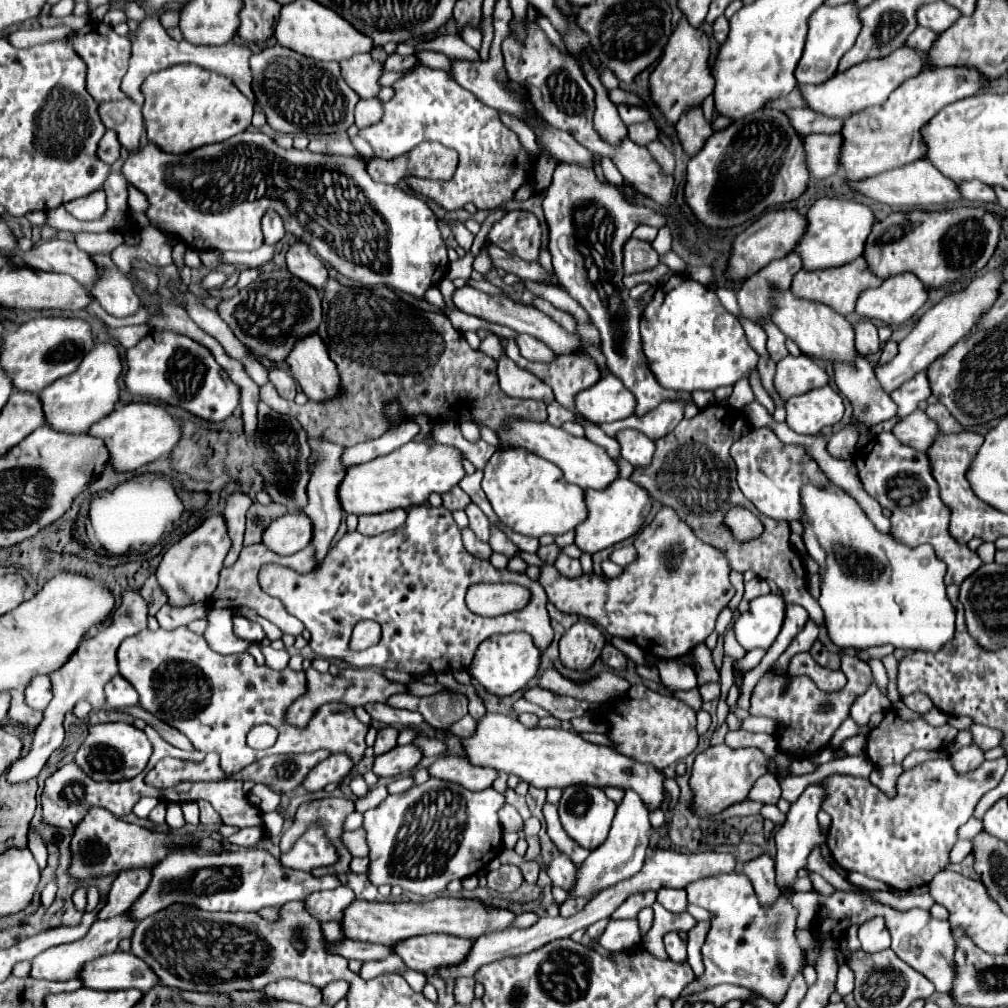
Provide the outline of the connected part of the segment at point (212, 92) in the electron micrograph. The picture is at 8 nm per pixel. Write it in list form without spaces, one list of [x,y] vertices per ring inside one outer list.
[[[175,65],[153,73],[143,81],[143,121],[151,143],[161,151],[183,155],[203,145],[225,141],[251,125],[253,103],[233,85],[229,77],[197,65]]]

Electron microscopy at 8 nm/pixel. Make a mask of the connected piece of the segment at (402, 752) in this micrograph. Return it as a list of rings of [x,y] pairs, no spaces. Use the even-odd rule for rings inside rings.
[[[397,745],[389,753],[375,757],[373,771],[375,771],[377,777],[397,777],[405,771],[411,771],[415,765],[419,765],[421,759],[423,759],[423,753],[421,753],[419,747]]]

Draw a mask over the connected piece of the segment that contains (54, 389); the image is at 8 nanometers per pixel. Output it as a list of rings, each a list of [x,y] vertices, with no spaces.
[[[111,343],[95,345],[95,349],[87,353],[87,357],[81,361],[75,373],[61,377],[59,381],[51,383],[47,389],[39,393],[47,425],[61,433],[87,433],[93,423],[107,417],[119,403],[121,373],[123,363],[117,347]]]

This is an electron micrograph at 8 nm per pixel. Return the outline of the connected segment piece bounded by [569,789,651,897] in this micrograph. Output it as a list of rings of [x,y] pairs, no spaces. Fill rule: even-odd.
[[[627,789],[623,801],[619,803],[617,815],[613,819],[609,837],[591,851],[591,855],[587,857],[587,861],[583,861],[583,865],[579,865],[579,869],[575,873],[575,885],[571,887],[569,897],[591,897],[591,895],[603,891],[605,887],[615,885],[615,883],[639,873],[639,869],[643,867],[645,857],[647,857],[649,829],[651,829],[651,823],[649,823],[647,805],[643,805],[641,797],[635,795],[635,791]]]

